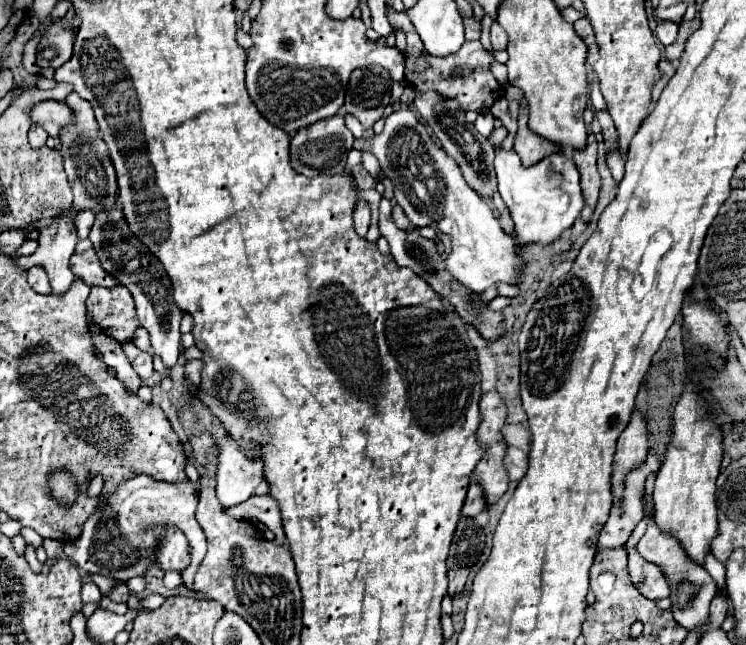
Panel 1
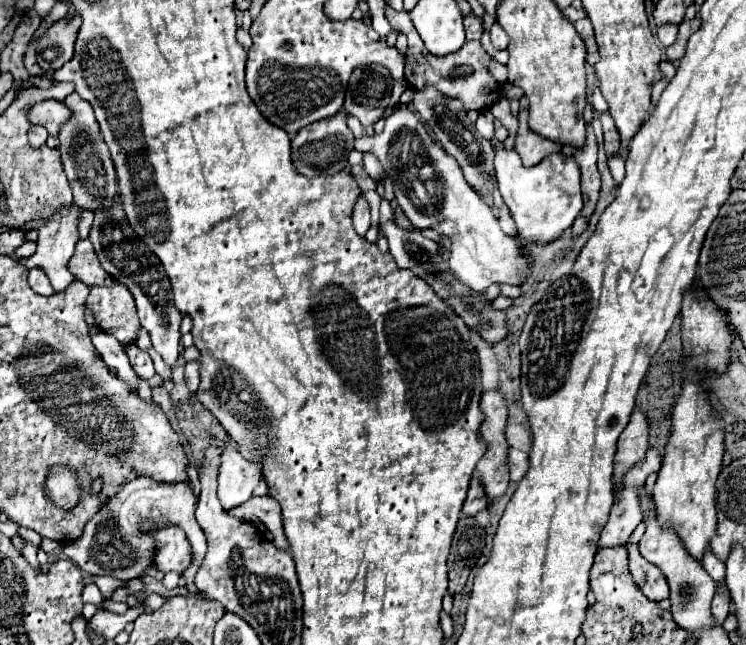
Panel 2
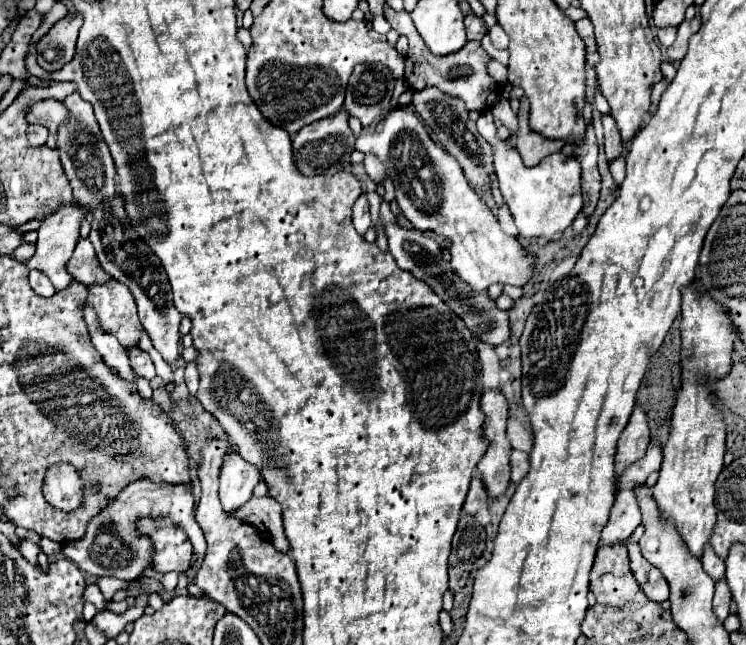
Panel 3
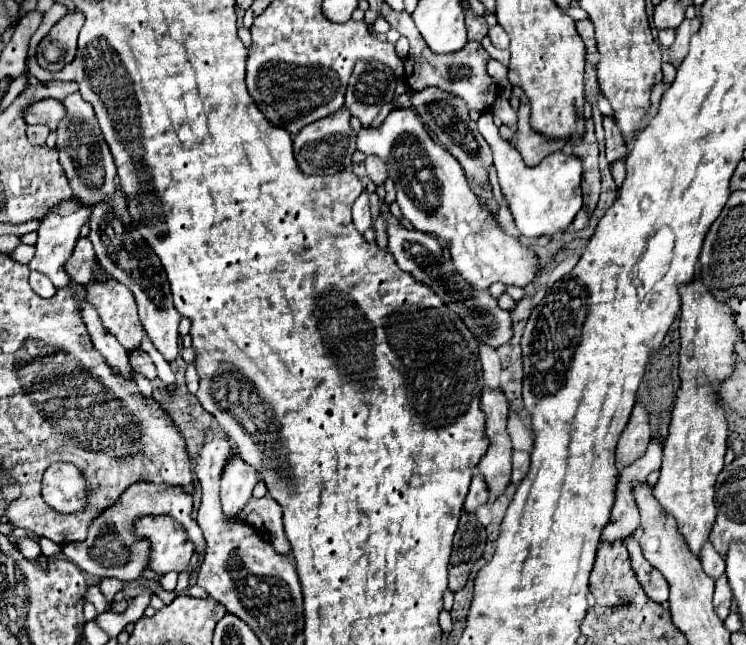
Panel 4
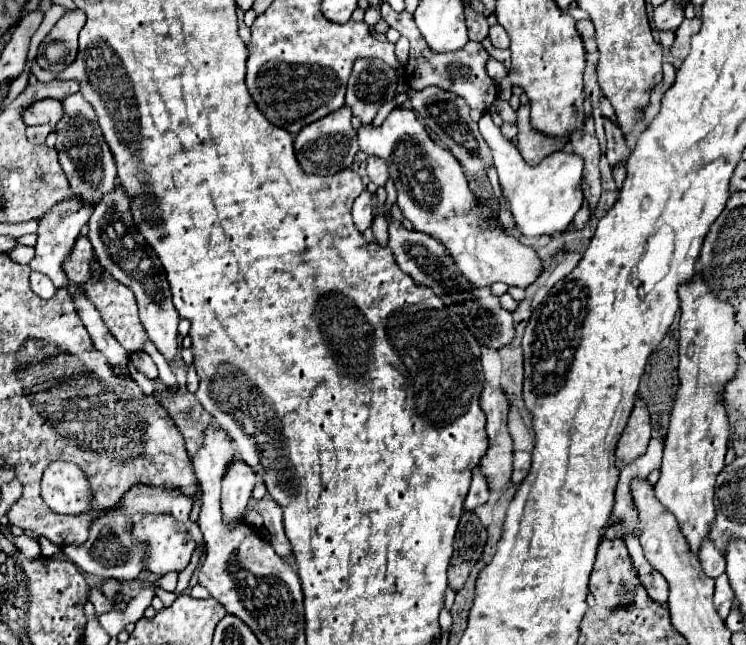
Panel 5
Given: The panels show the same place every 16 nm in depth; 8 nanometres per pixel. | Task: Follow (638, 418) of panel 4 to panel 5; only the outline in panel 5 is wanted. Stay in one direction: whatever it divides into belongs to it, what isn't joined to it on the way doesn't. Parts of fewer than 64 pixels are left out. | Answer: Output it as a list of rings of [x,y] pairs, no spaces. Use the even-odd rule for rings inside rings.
[[[636,400],[630,420],[616,446],[616,468],[622,470],[636,458],[640,458],[646,452],[648,442],[650,442],[650,414],[644,402]]]

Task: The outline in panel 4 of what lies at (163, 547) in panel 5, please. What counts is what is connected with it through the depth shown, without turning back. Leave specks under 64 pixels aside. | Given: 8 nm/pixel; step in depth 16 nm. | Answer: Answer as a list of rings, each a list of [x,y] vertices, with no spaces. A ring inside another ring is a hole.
[[[144,516],[136,518],[136,536],[152,542],[150,568],[158,574],[184,572],[194,554],[194,546],[188,540],[184,528],[168,516]]]

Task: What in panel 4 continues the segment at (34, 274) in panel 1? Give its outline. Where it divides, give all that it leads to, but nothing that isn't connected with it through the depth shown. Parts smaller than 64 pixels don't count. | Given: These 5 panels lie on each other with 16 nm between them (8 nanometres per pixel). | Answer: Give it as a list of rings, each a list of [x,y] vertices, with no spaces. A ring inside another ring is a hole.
[[[36,270],[30,272],[30,286],[42,298],[50,298],[56,292],[56,288],[50,282],[50,278],[46,274],[42,274],[42,272],[36,272]]]

